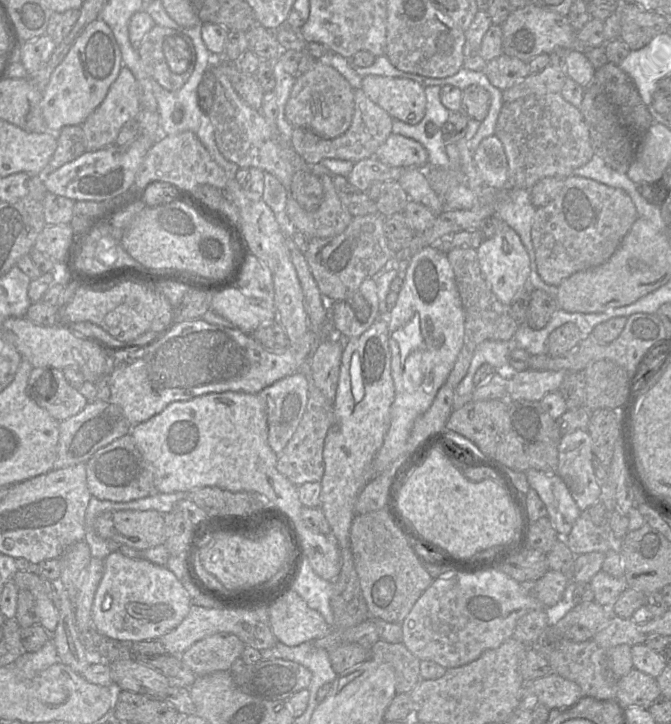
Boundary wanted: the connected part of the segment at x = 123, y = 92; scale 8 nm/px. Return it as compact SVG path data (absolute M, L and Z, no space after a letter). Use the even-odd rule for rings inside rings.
M123 66L118 77L110 86L102 103L83 122L85 149L94 152L115 144L117 136L125 123L134 120L140 111L138 99L138 81L132 72Z

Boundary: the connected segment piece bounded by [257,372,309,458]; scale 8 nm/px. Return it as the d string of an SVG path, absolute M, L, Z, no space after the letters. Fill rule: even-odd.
M296 372L266 387L257 395L267 414L268 444L279 458L306 410L308 378L302 372Z

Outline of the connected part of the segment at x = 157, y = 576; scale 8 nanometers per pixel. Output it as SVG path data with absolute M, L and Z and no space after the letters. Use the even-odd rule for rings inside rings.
M111 552L103 560L103 575L94 594L92 625L98 633L121 642L158 640L185 619L190 607L188 591L166 566Z

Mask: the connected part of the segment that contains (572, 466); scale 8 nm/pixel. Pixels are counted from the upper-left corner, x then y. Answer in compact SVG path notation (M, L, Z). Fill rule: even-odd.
M579 429L561 436L557 474L564 480L582 512L601 500L603 486L593 467L593 441L587 429Z

